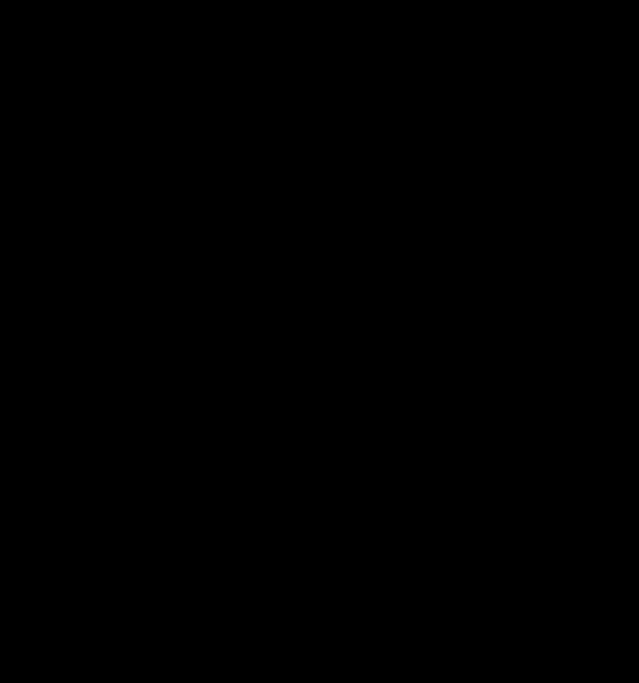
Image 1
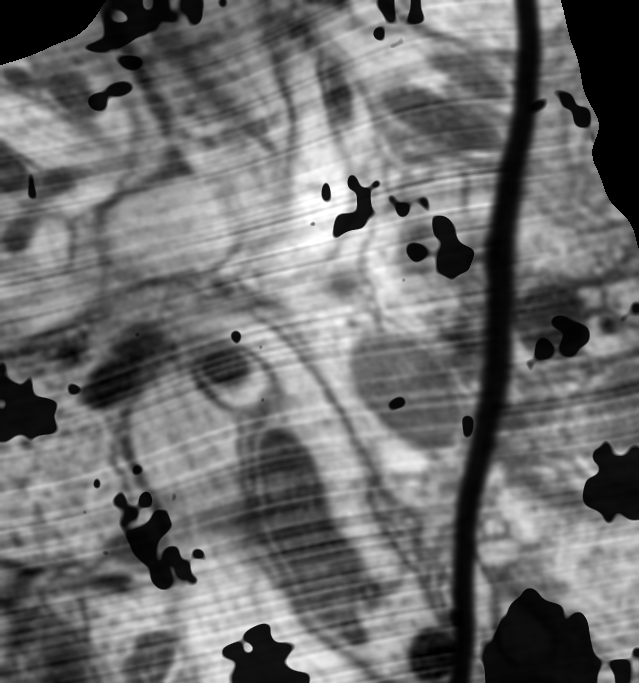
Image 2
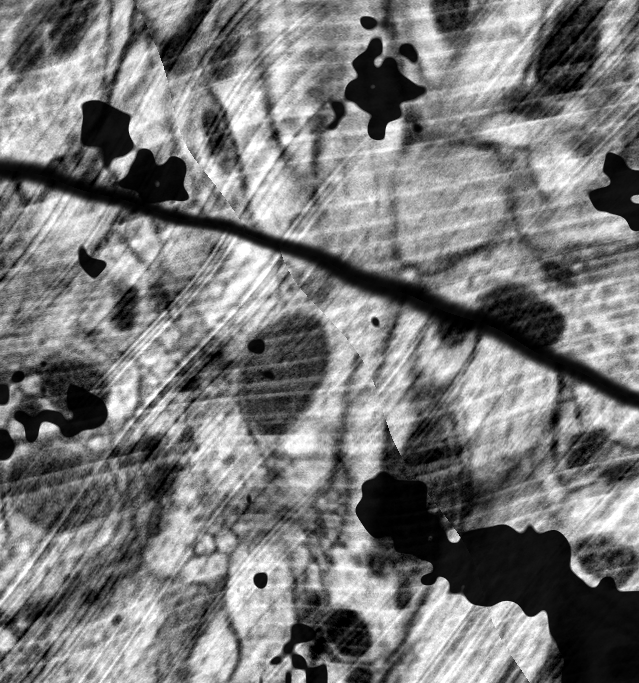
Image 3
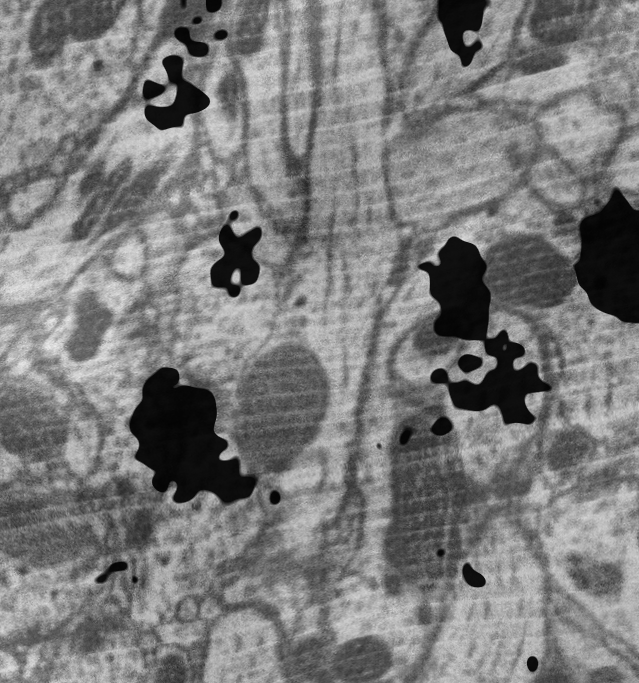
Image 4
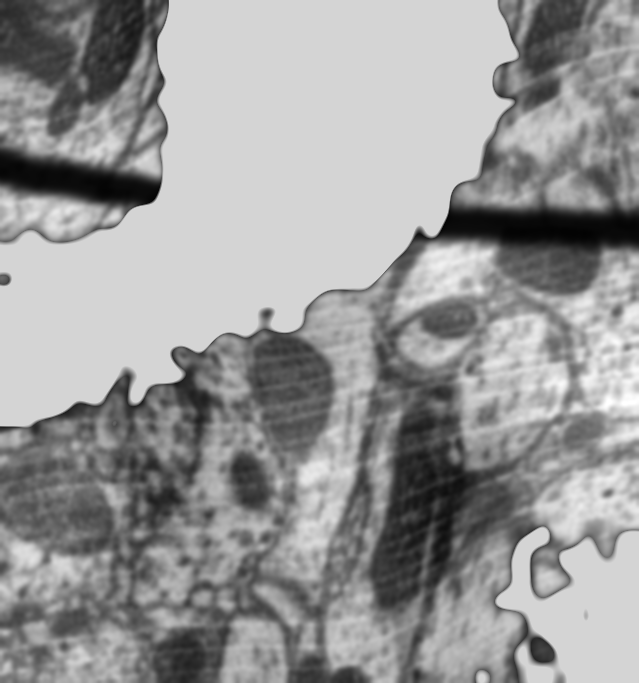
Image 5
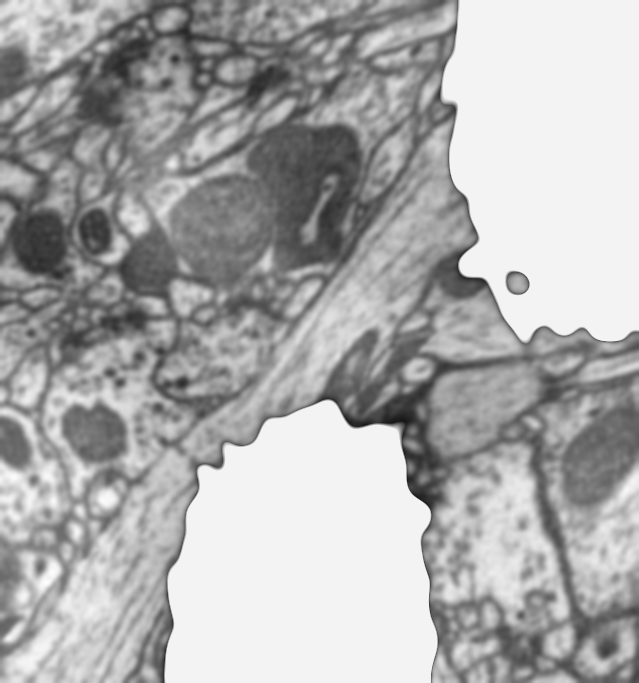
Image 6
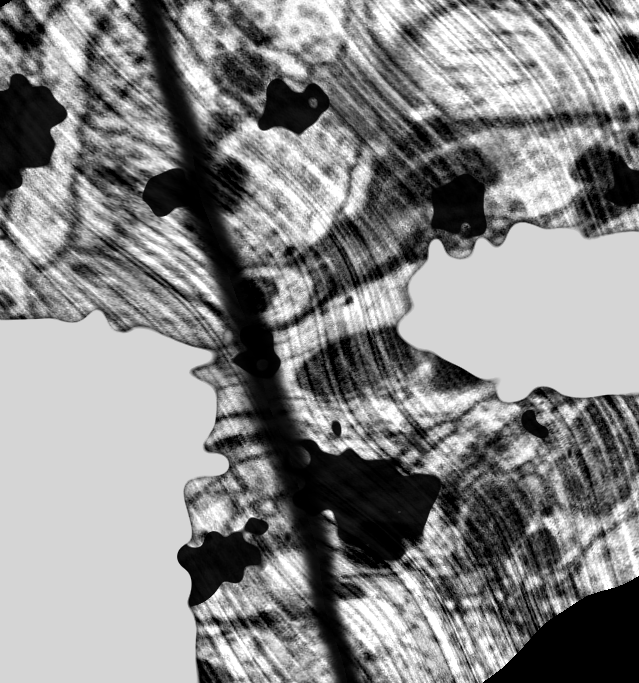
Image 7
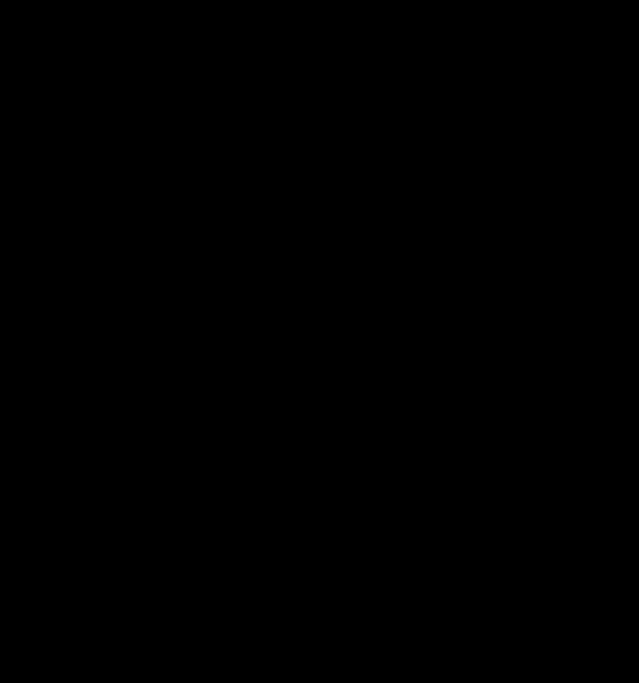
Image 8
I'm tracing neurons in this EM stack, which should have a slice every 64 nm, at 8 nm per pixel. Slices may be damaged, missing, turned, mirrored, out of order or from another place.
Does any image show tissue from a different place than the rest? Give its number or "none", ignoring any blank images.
6

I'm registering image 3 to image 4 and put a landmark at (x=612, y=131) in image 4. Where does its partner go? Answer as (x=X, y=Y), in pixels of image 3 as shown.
(x=600, y=180)

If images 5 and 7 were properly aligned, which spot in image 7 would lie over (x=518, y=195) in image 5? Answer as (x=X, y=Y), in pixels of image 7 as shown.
(x=59, y=293)

